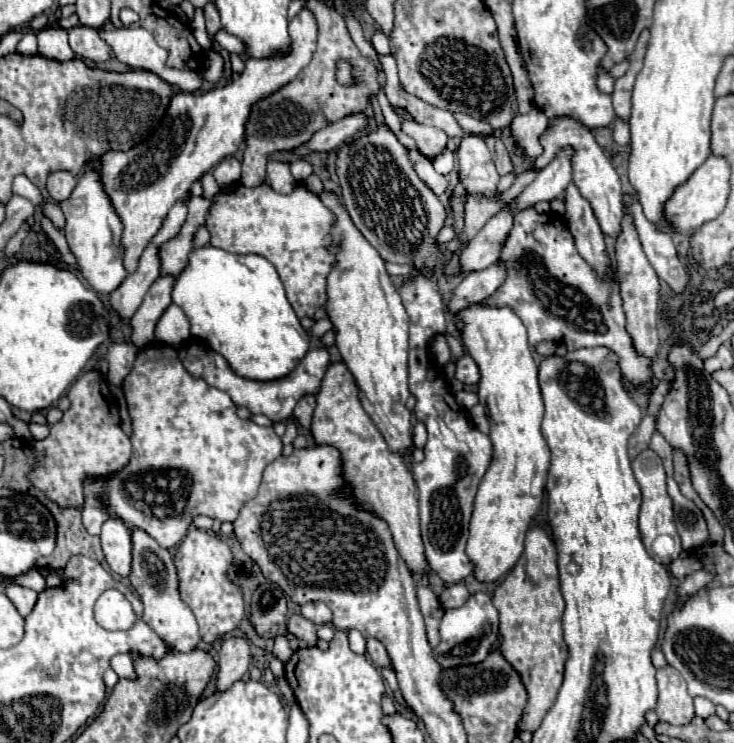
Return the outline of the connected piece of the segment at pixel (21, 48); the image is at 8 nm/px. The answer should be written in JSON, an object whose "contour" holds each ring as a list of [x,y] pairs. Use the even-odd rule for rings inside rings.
{"contour":[[[33,30],[23,34],[23,38],[17,44],[17,52],[23,56],[35,56],[37,54],[37,34]]]}

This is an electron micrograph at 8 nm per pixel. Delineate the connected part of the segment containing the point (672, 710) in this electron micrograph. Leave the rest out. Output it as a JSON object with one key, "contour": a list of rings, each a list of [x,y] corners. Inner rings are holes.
{"contour":[[[667,666],[657,670],[657,686],[659,686],[659,702],[657,702],[657,716],[661,722],[669,722],[673,726],[689,724],[695,716],[693,698],[687,694],[687,684],[683,676]]]}

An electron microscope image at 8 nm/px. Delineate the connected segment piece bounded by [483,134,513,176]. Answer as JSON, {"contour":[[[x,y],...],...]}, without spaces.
{"contour":[[[487,134],[487,136],[483,136],[483,140],[487,142],[487,146],[489,146],[489,150],[491,150],[491,156],[493,156],[493,160],[495,160],[497,172],[499,172],[501,176],[507,174],[507,172],[511,172],[511,170],[513,170],[513,162],[511,162],[511,156],[509,156],[505,144],[501,142],[501,138],[497,138],[497,136],[493,136],[493,134]]]}

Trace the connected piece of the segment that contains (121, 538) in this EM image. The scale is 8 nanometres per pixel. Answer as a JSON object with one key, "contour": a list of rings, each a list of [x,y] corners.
{"contour":[[[109,518],[103,524],[101,546],[107,564],[119,576],[129,576],[131,572],[131,530],[117,518]]]}

